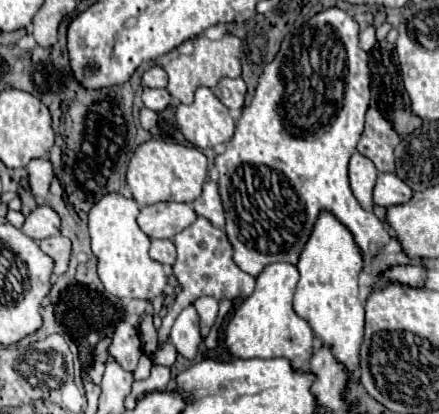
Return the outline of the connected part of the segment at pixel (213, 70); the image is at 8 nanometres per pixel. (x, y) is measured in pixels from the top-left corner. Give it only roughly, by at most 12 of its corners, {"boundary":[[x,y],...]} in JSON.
{"boundary":[[204,34],[192,54],[180,54],[164,70],[166,90],[182,104],[200,86],[242,72],[240,40],[218,42]]}

